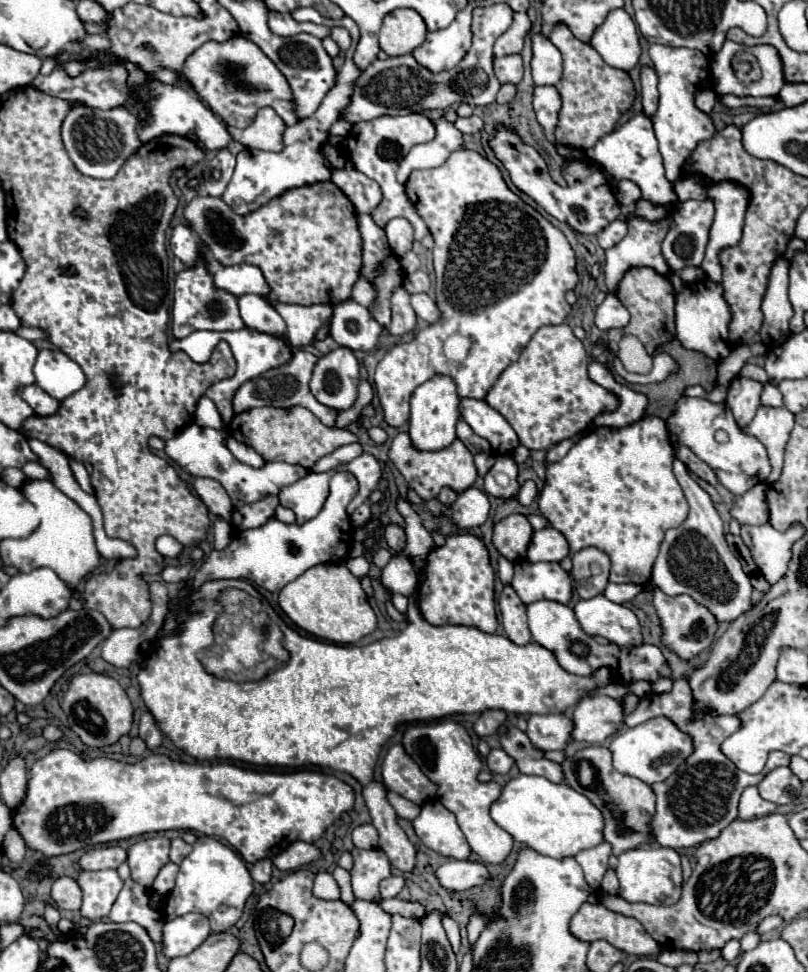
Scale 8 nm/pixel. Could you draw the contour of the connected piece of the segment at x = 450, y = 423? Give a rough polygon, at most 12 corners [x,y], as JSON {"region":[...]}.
{"region":[[450,377],[412,393],[408,435],[416,451],[454,443],[460,419]]}

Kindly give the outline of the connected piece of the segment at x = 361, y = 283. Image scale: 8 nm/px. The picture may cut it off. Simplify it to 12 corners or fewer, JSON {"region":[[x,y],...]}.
{"region":[[364,275],[352,289],[352,299],[364,307],[376,303],[378,293]]}

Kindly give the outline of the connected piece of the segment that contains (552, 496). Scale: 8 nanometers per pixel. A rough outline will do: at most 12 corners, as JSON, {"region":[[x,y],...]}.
{"region":[[660,417],[598,427],[546,467],[572,551],[646,585],[688,503]]}

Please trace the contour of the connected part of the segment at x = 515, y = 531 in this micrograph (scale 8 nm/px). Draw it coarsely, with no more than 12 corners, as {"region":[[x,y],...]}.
{"region":[[512,513],[494,525],[494,545],[512,563],[526,557],[534,529]]}

